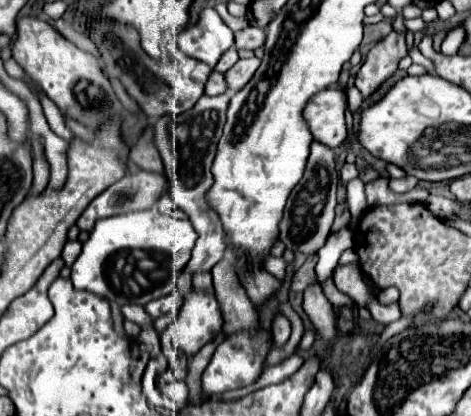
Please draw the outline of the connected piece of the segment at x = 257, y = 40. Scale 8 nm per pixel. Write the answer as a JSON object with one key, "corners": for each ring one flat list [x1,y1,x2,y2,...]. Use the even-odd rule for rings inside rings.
{"corners":[[249,26,241,32,235,34,235,46,237,48,247,48,247,50,257,50,265,44,265,32,261,28]]}

